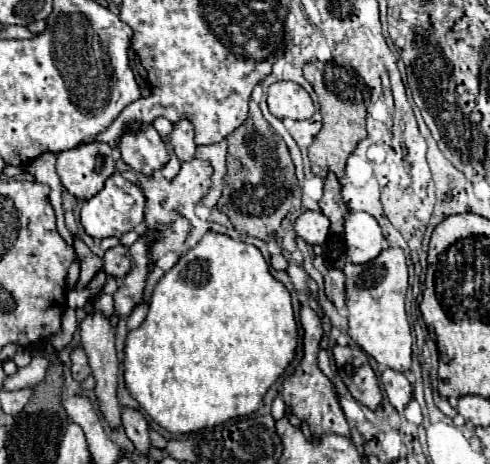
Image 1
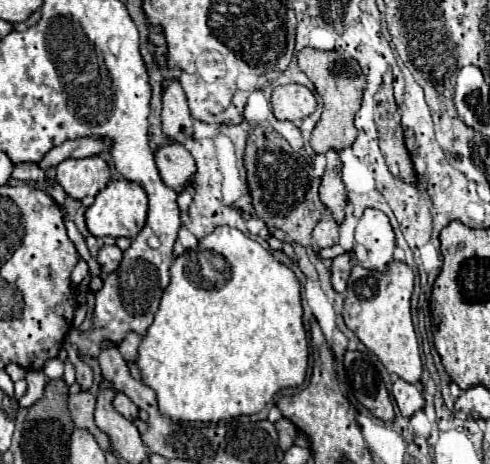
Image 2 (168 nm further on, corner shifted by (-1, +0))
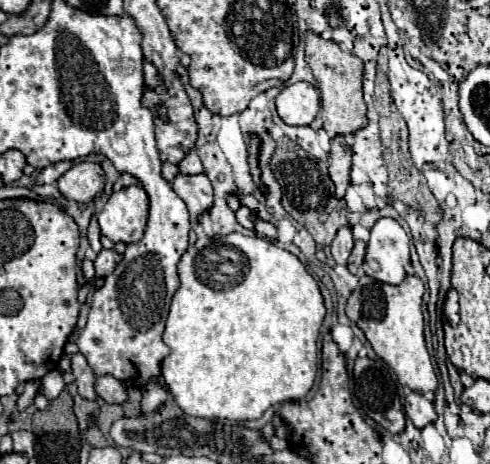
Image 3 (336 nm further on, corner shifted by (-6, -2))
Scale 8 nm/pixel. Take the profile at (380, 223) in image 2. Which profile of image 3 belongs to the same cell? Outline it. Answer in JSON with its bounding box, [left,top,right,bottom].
[363,218,409,284]

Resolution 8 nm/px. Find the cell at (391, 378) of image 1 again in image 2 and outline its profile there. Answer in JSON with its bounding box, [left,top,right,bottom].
[392,378,424,418]

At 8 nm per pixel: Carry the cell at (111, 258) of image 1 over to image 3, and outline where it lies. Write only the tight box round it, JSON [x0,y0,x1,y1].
[95,248,121,278]

